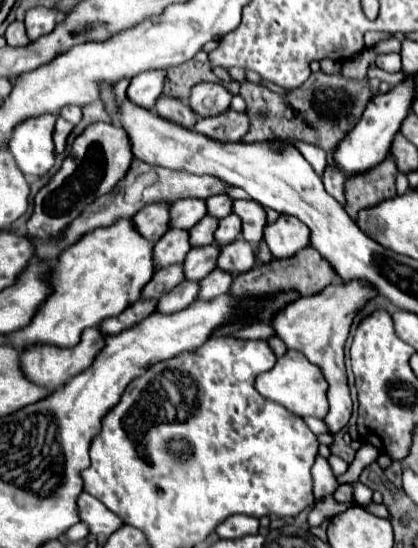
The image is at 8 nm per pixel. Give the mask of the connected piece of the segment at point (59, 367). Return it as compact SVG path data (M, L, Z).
M99 327L85 329L79 345L75 345L71 349L57 349L55 345L29 345L29 347L25 347L21 353L21 367L33 383L43 385L47 389L57 389L57 387L63 387L69 377L75 377L81 371L85 371L93 363L93 359L97 357L99 349L103 349L103 347L105 347L105 335L99 333Z

